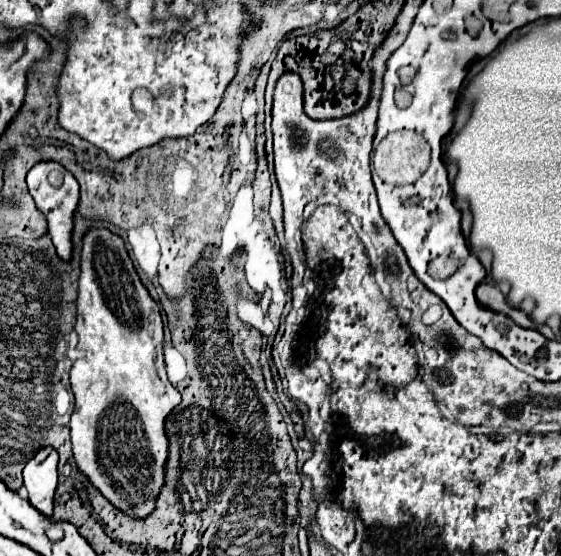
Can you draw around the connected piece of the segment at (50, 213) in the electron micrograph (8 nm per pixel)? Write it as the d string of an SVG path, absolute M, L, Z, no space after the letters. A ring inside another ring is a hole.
M47 160L47 162L37 162L29 174L27 174L27 186L29 186L29 192L37 204L37 208L43 212L43 216L47 218L47 232L57 248L57 254L67 260L71 258L71 230L73 230L73 212L77 210L77 202L79 202L79 184L75 180L75 176L65 170L65 166L61 166L59 162L55 160ZM51 170L59 170L63 174L63 184L61 186L53 186L49 184L47 176Z

